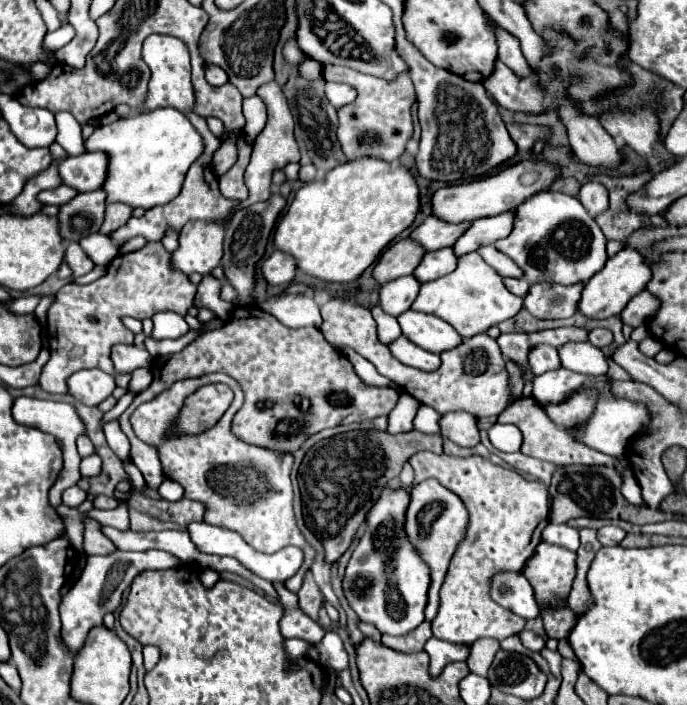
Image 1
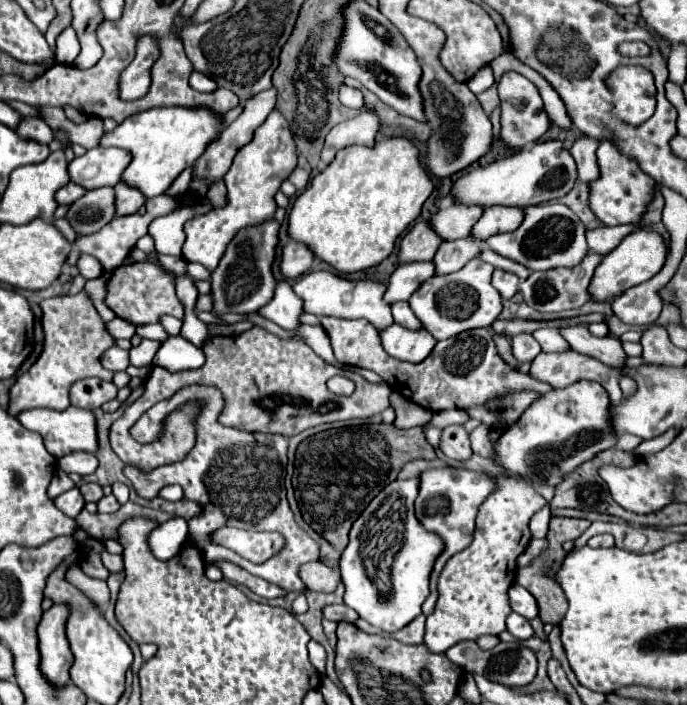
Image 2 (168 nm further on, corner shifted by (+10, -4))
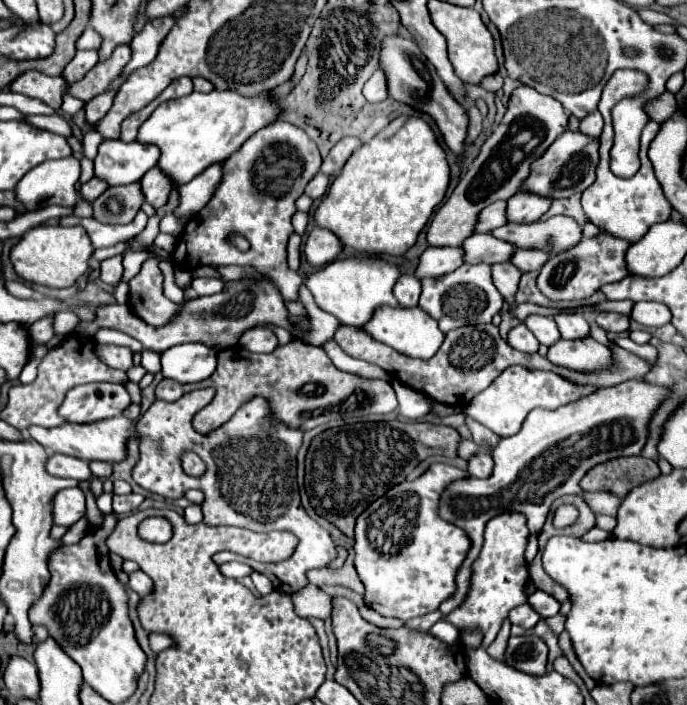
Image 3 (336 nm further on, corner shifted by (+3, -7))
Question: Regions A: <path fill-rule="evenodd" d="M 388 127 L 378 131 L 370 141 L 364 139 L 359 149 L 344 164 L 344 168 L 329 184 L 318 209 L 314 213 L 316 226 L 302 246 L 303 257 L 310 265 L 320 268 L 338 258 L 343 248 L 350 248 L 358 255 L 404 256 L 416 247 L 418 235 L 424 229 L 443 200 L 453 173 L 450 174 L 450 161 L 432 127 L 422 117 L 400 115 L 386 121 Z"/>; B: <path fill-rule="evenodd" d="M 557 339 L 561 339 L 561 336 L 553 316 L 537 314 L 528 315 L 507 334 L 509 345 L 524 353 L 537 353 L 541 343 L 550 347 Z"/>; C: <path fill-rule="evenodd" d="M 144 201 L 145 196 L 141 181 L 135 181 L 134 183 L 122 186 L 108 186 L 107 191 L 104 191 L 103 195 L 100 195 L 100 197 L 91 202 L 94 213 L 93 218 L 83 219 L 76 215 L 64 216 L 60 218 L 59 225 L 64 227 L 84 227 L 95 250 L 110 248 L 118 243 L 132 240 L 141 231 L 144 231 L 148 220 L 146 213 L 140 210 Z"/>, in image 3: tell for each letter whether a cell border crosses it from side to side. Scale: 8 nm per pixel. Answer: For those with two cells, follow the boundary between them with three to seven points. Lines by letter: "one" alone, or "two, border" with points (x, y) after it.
A: two, border (316, 226), (322, 226), (331, 230), (339, 238), (343, 247)
B: two, border (522, 321), (530, 332), (540, 343)
C: two, border (140, 211), (133, 219), (126, 223), (107, 223), (92, 218)

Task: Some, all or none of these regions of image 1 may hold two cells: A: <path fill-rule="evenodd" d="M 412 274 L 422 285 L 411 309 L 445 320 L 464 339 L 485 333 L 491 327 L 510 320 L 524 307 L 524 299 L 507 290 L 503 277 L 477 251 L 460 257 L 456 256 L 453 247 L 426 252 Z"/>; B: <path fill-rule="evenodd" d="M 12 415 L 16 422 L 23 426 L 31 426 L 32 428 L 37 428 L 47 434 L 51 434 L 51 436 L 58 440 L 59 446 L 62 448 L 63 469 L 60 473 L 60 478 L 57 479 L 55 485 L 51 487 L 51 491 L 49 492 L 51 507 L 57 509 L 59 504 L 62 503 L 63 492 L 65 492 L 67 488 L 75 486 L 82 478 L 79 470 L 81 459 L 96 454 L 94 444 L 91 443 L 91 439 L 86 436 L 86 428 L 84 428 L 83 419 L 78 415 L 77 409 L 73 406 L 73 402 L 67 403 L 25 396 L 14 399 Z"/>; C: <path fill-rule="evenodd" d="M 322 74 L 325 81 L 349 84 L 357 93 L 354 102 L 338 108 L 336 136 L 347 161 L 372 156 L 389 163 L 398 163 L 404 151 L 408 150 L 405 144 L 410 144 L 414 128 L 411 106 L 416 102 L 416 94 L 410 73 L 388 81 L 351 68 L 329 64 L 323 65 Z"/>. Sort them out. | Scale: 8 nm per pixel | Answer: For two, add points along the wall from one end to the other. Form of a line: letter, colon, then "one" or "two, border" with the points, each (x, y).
A: two, border (459, 257), (452, 271), (422, 283)
B: two, border (85, 435), (81, 435), (75, 442), (77, 452), (82, 458)
C: one

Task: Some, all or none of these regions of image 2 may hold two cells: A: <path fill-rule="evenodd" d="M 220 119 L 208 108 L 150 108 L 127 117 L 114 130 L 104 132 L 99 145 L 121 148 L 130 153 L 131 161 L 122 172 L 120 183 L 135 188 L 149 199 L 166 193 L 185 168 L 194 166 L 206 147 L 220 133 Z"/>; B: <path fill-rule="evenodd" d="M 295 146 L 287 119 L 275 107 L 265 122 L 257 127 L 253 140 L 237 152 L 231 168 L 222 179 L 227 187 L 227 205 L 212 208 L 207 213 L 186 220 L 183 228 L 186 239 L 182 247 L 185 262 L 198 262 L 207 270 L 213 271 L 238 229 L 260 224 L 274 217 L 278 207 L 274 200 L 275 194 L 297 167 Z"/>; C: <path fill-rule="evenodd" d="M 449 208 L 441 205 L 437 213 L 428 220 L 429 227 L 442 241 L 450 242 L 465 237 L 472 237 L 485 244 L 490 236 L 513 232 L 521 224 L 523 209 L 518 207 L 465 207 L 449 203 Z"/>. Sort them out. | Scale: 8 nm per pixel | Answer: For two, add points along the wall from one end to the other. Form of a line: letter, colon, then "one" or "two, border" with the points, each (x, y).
A: one
B: one
C: two, border (484, 209), (472, 226), (469, 233), (470, 236)

